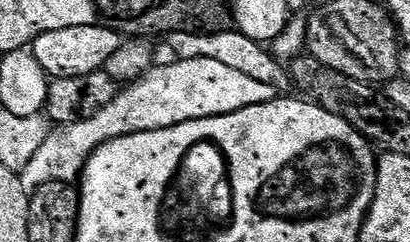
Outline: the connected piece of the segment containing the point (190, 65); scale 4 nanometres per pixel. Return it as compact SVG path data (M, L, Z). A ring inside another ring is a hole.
M183 59L169 65L154 65L136 82L118 89L115 100L90 118L80 117L75 122L53 128L31 160L23 162L19 177L23 188L30 192L52 182L76 183L87 159L104 142L128 134L171 128L187 120L233 113L257 103L272 101L276 96L272 86L253 80L215 60Z

